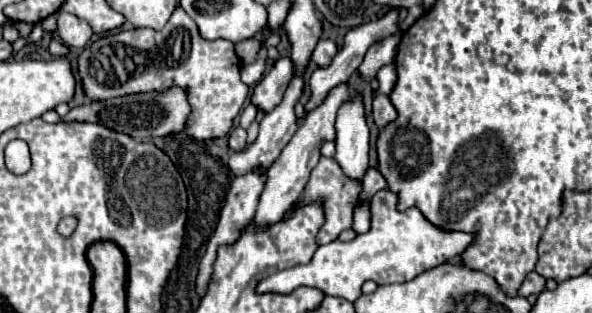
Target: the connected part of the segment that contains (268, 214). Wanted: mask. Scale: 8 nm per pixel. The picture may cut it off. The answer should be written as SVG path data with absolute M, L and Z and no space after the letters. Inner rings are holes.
M340 85L340 89L332 89L332 93L328 95L328 101L324 101L320 109L314 109L312 113L308 113L304 125L298 127L298 131L294 133L290 143L284 147L280 157L272 163L272 169L268 169L268 177L260 193L256 215L254 215L258 229L266 229L278 223L284 217L286 209L290 209L296 203L296 197L300 197L300 193L304 191L304 185L308 183L308 173L316 167L316 161L320 159L322 143L334 141L336 137L336 129L334 129L336 109L340 109L340 101L344 101L344 97L350 97L348 85Z

